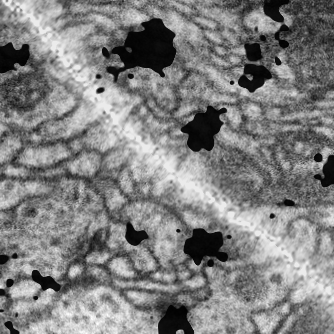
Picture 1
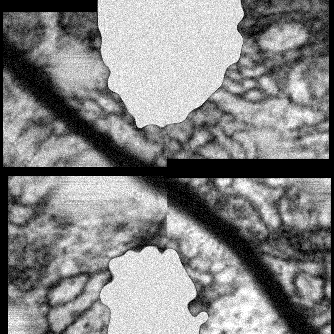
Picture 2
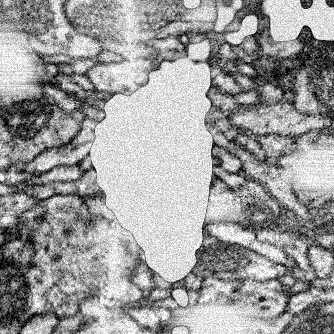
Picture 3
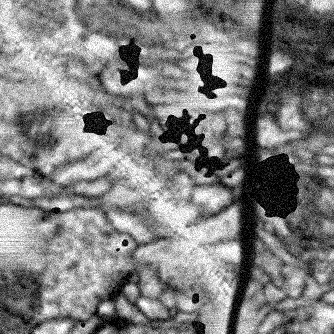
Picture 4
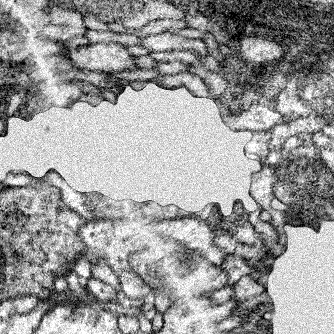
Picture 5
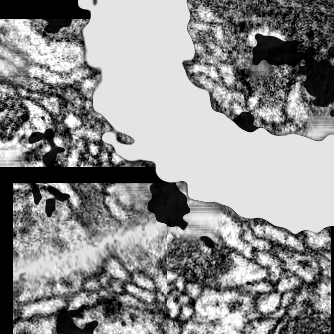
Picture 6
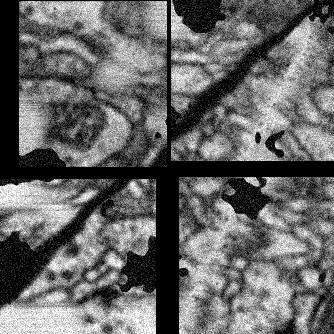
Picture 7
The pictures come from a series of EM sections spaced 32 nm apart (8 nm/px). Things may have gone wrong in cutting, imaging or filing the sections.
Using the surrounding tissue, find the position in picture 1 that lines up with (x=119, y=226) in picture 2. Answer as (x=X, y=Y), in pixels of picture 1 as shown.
(x=54, y=241)

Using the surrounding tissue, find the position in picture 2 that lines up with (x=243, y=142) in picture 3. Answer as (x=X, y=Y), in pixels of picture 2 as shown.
(x=241, y=139)

